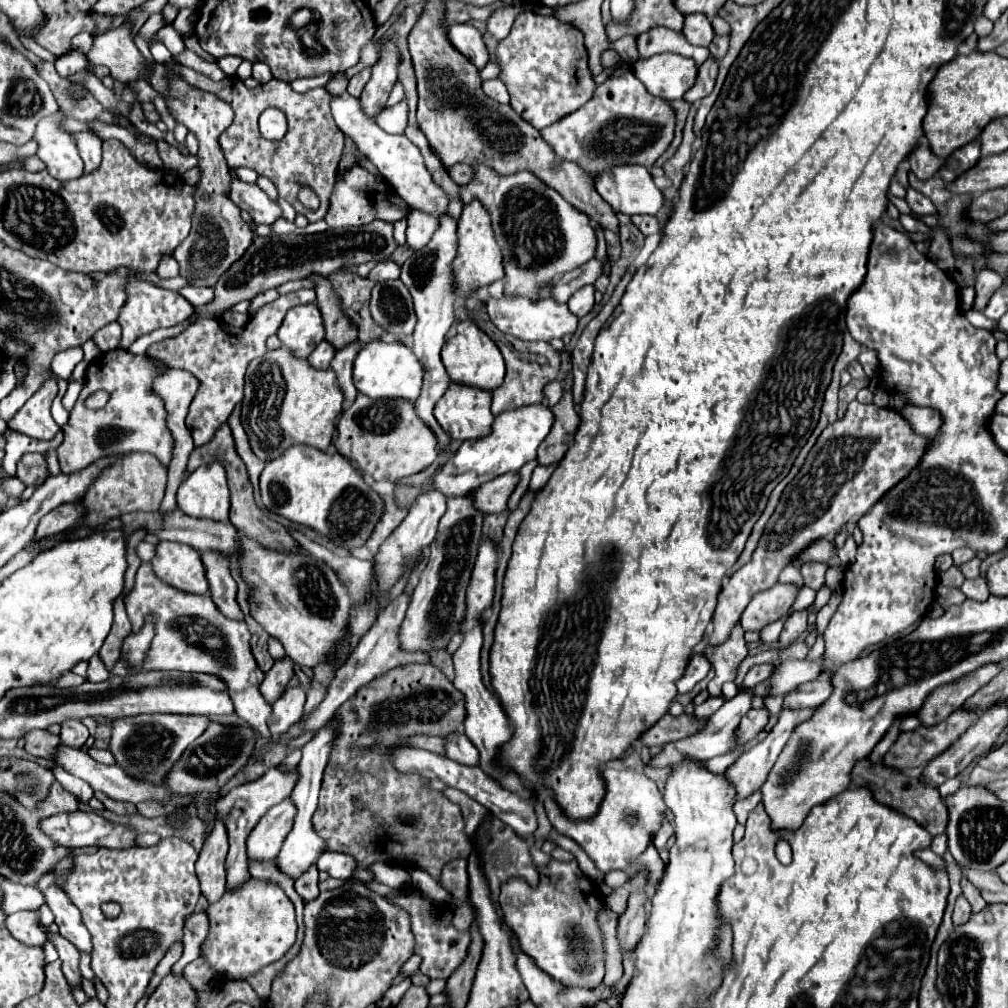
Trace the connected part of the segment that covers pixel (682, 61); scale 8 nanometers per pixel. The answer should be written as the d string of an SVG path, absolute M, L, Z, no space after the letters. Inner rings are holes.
M660 53L648 61L636 61L632 69L652 95L664 97L668 101L684 99L698 75L696 63L676 53Z

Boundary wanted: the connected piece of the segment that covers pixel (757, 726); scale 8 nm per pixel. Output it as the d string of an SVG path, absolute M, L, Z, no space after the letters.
M766 705L760 707L760 709L750 709L742 717L742 721L738 725L738 737L740 737L742 745L748 743L750 739L754 739L766 727L766 723L768 723L768 709L766 709Z

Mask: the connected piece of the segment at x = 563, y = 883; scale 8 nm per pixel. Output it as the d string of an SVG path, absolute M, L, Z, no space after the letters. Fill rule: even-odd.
M550 861L548 867L538 869L540 871L540 883L538 887L530 887L524 879L508 879L508 883L502 885L500 891L500 907L504 911L504 919L508 927L516 933L520 947L526 955L530 955L540 969L544 969L550 977L556 981L562 981L564 985L594 989L604 979L604 961L602 961L602 945L600 945L600 933L596 925L596 913L598 913L598 887L580 871L578 863L560 863Z

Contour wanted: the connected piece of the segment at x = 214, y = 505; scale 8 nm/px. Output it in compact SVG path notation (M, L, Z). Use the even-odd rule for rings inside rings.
M220 463L200 465L178 489L178 509L186 515L212 521L228 521L230 489Z

